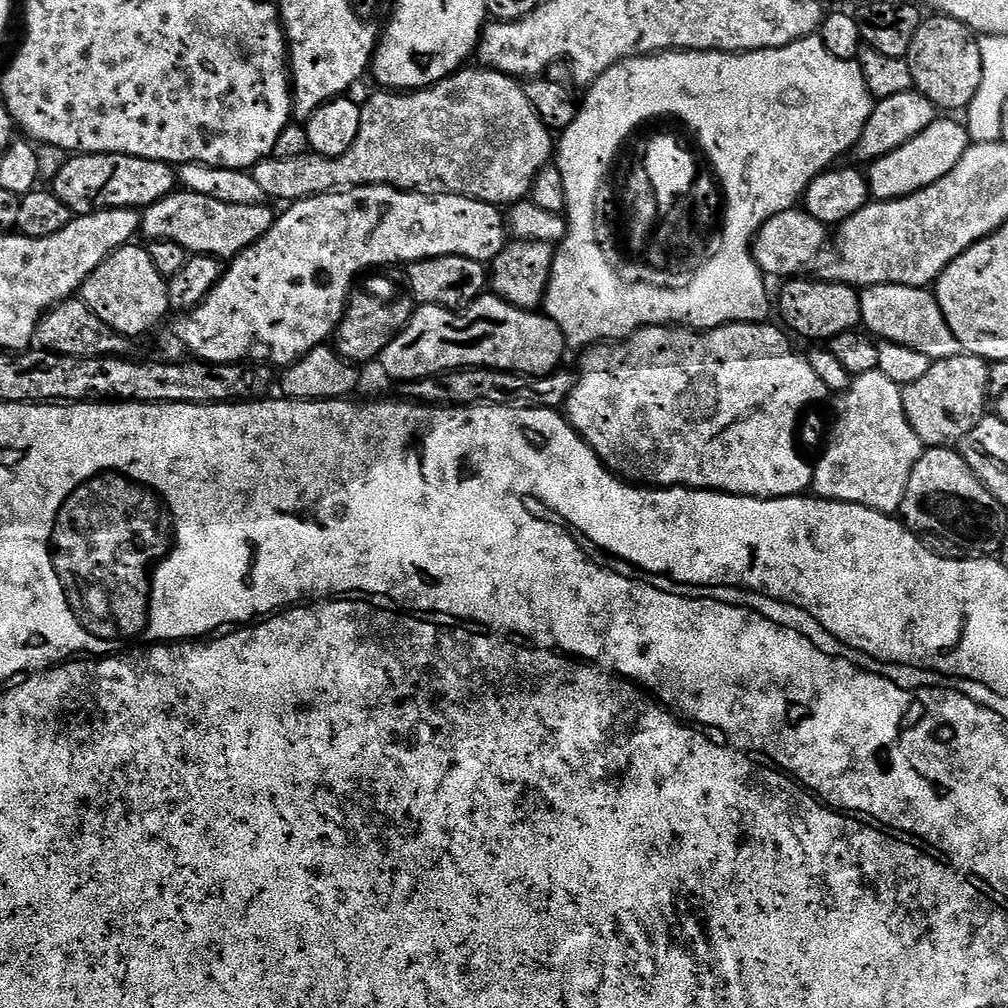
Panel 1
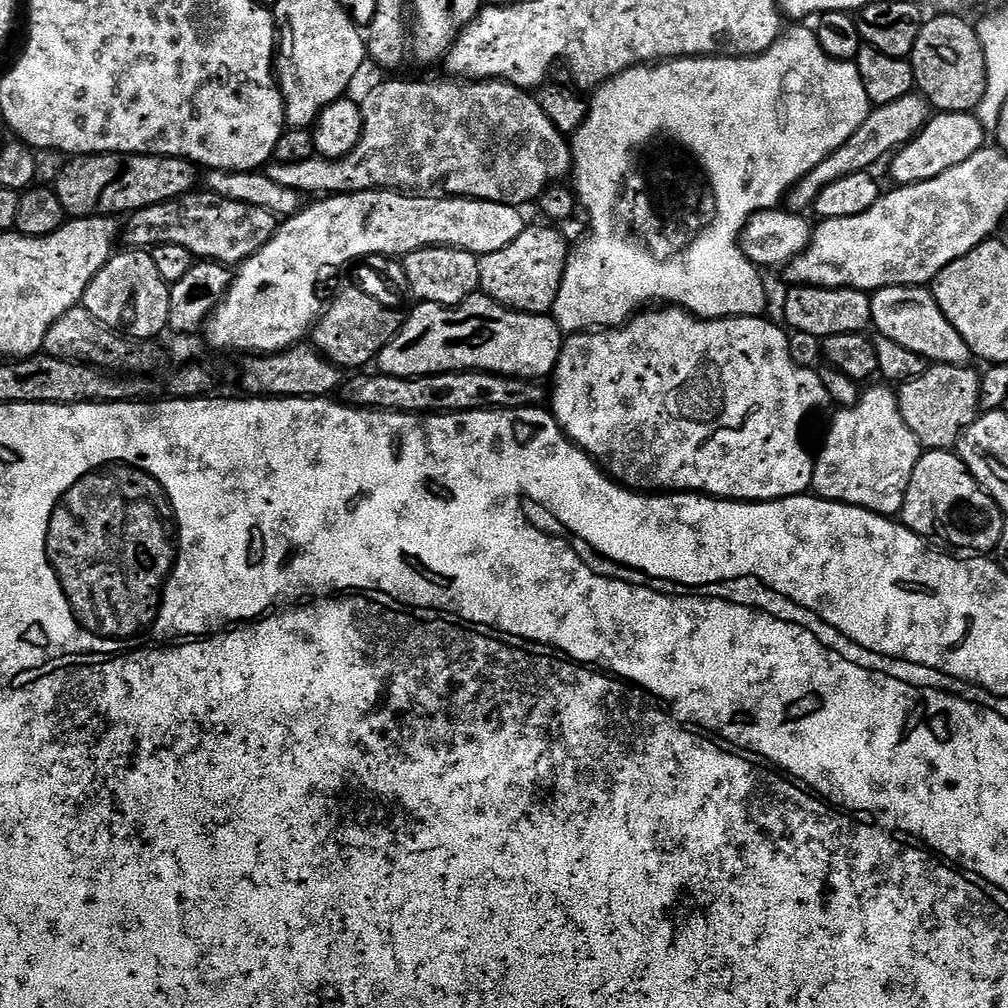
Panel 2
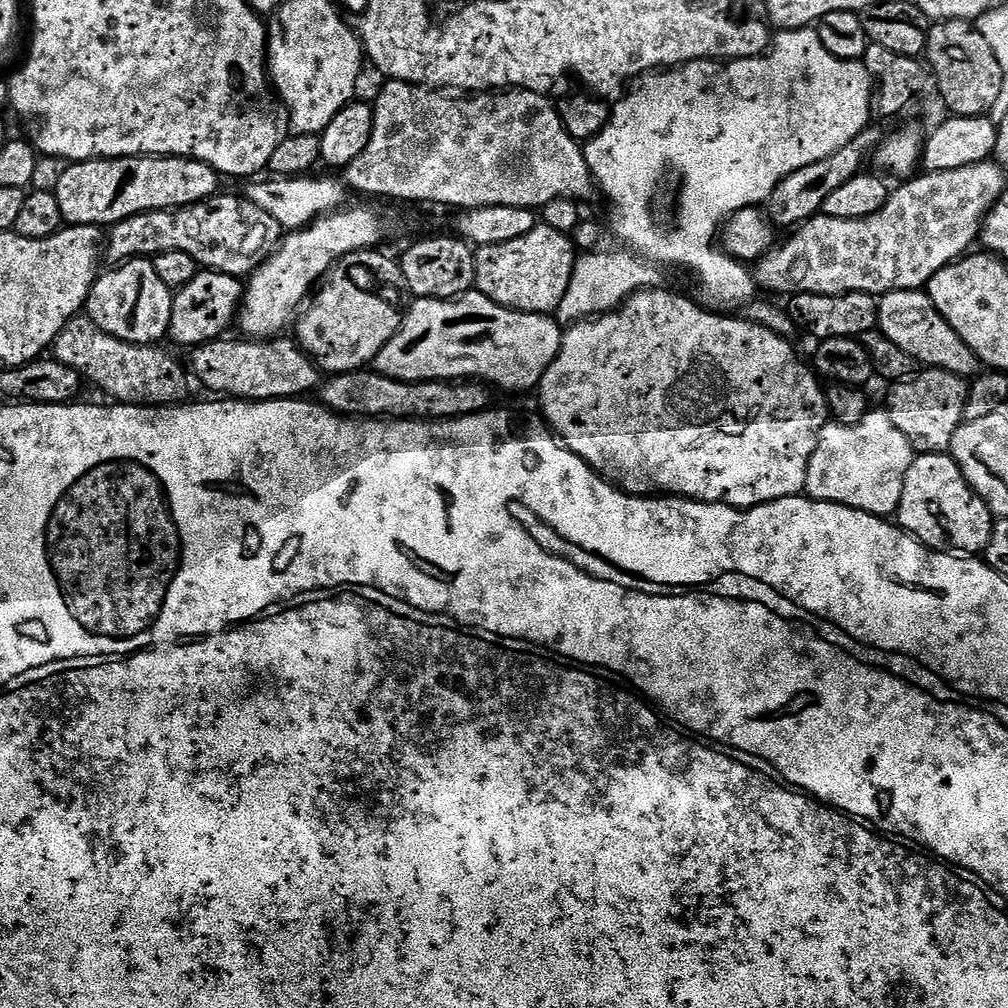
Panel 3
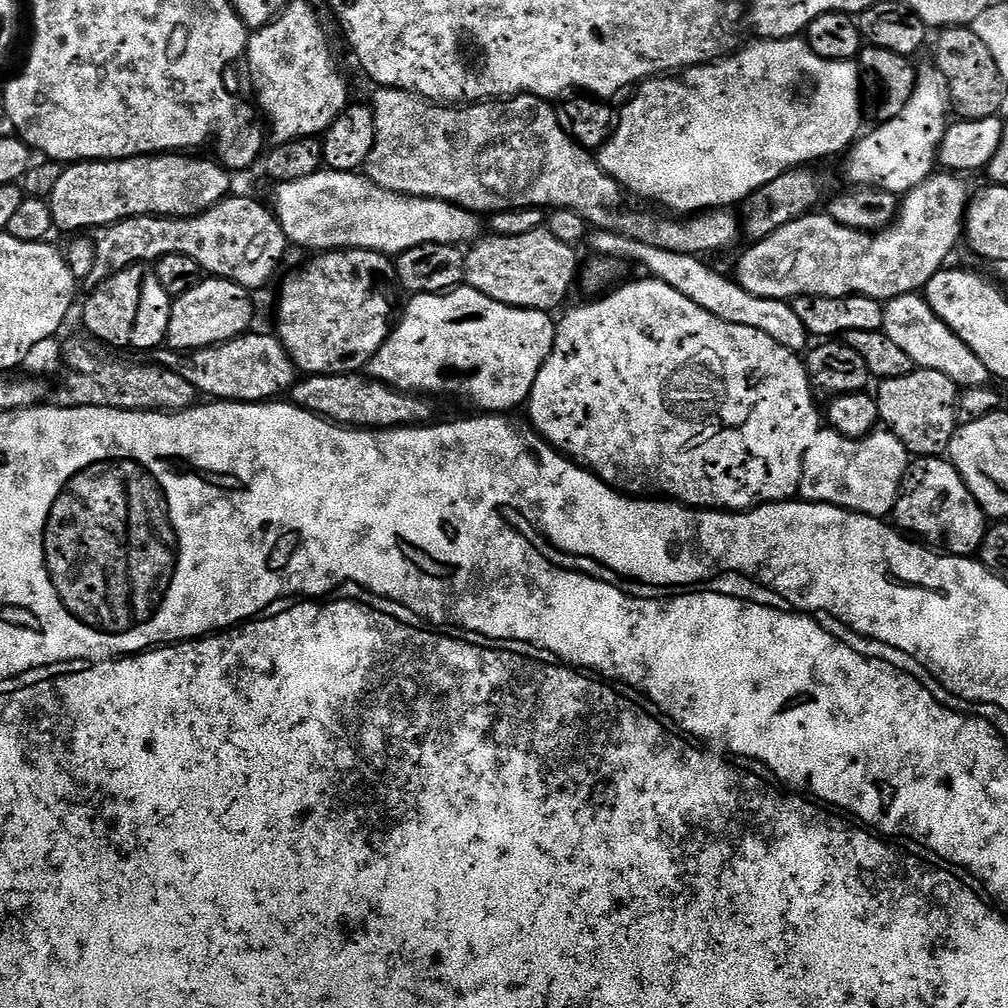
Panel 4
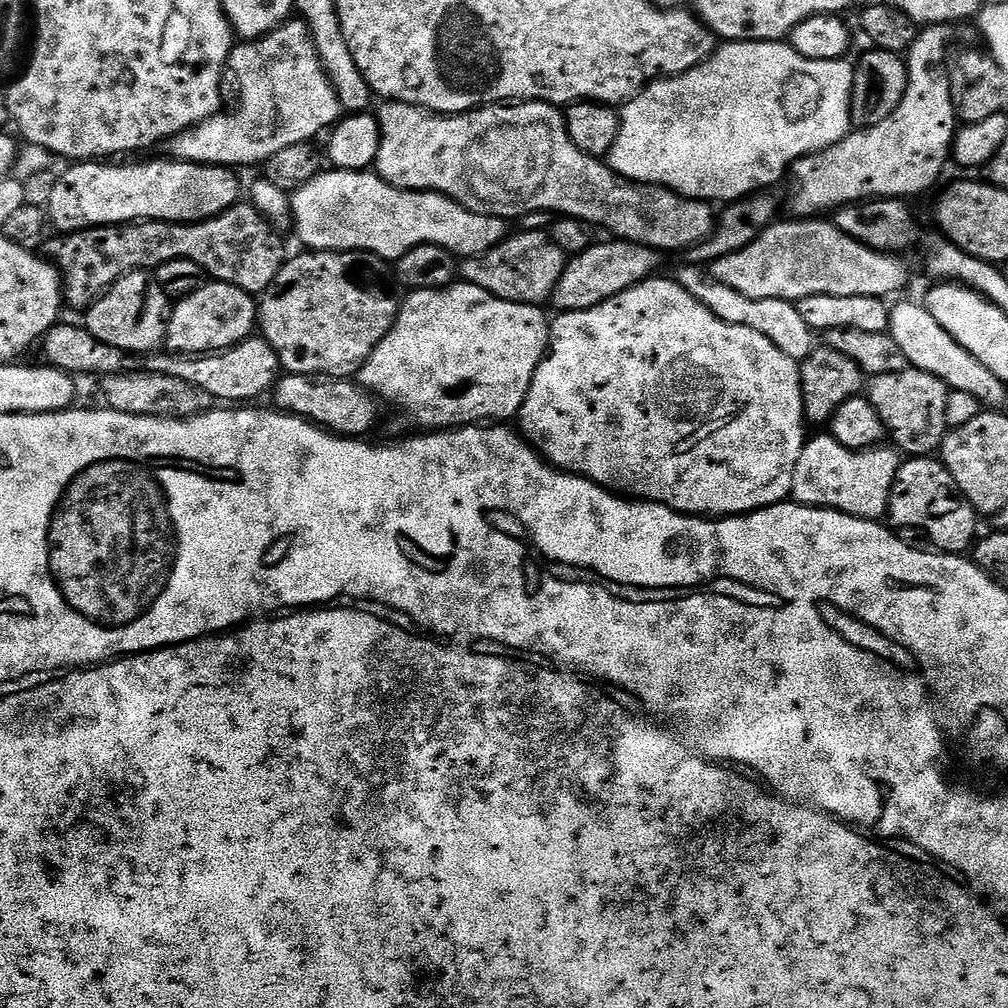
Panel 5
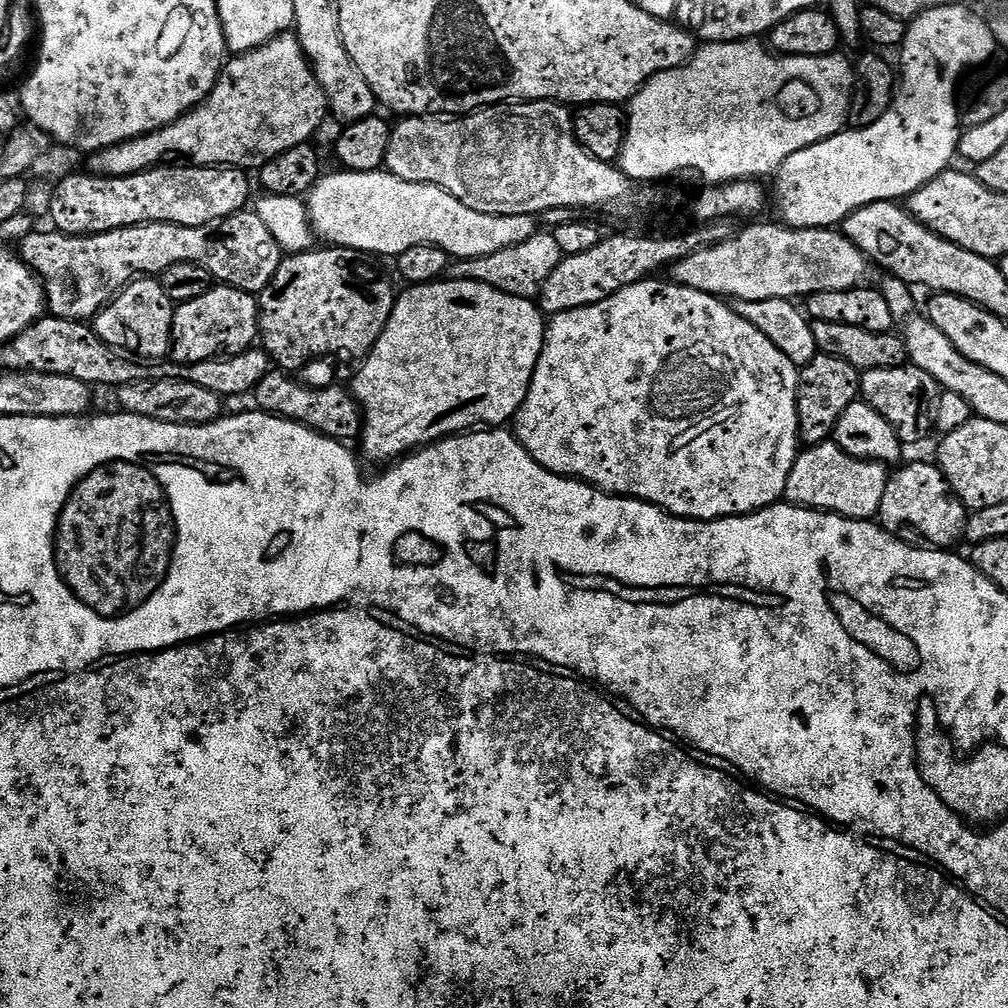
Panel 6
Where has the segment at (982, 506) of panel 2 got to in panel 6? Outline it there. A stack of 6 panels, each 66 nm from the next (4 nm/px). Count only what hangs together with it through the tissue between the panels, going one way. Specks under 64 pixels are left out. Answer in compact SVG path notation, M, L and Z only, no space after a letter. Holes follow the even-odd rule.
M932 462L906 464L897 467L888 477L878 517L880 527L893 534L900 534L903 528L913 528L918 535L925 536L929 540L925 541L936 550L948 550L956 546L952 544L961 543L969 513L963 502L953 494L942 470Z

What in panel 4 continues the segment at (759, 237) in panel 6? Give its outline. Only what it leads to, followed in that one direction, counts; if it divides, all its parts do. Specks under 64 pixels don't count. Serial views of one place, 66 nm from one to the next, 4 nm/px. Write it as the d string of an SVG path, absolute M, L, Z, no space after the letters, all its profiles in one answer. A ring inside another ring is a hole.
M933 174L928 179L922 181L914 190L910 190L899 201L898 211L895 220L882 228L878 232L859 232L853 228L842 226L838 222L834 222L834 218L830 218L826 214L809 214L790 221L786 226L782 226L782 230L774 230L774 234L770 234L764 240L757 240L740 256L740 261L736 264L736 273L734 279L736 283L743 286L747 292L754 294L758 298L774 298L775 300L787 300L789 302L796 299L797 296L829 296L830 298L838 298L839 296L869 296L881 302L887 302L895 298L895 296L911 296L919 293L930 282L930 278L934 278L936 272L941 271L949 263L948 255L956 248L956 243L961 243L964 235L964 214L968 211L968 202L970 199L970 191L968 192L967 179L961 178L956 174Z

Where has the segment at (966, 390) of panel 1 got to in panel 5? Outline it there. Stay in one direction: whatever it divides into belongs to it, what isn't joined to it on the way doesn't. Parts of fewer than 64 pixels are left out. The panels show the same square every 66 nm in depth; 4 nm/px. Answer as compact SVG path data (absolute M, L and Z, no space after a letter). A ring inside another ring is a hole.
M911 366L898 374L873 376L866 384L866 398L882 418L887 439L908 458L928 458L939 453L950 431L946 422L949 391L948 385L934 374Z

